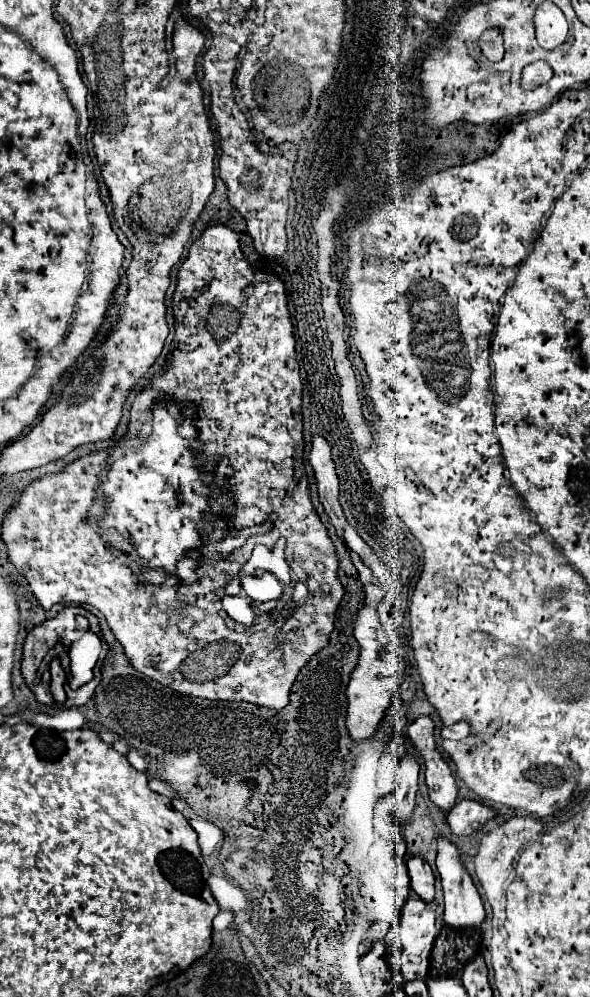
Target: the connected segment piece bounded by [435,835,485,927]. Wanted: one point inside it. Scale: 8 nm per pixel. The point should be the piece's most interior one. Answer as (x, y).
(463, 907)

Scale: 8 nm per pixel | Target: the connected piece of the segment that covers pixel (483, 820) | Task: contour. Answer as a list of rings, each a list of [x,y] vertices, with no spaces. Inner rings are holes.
[[[465,799],[459,801],[447,815],[447,823],[453,835],[471,835],[487,825],[497,815],[497,811],[481,801]]]

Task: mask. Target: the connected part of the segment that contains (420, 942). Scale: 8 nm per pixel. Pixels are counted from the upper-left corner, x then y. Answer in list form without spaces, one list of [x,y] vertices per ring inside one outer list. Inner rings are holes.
[[[411,893],[403,905],[397,929],[399,933],[395,941],[401,949],[401,973],[405,981],[423,979],[429,969],[433,941],[437,937],[435,911],[429,903],[419,901],[419,897]]]

